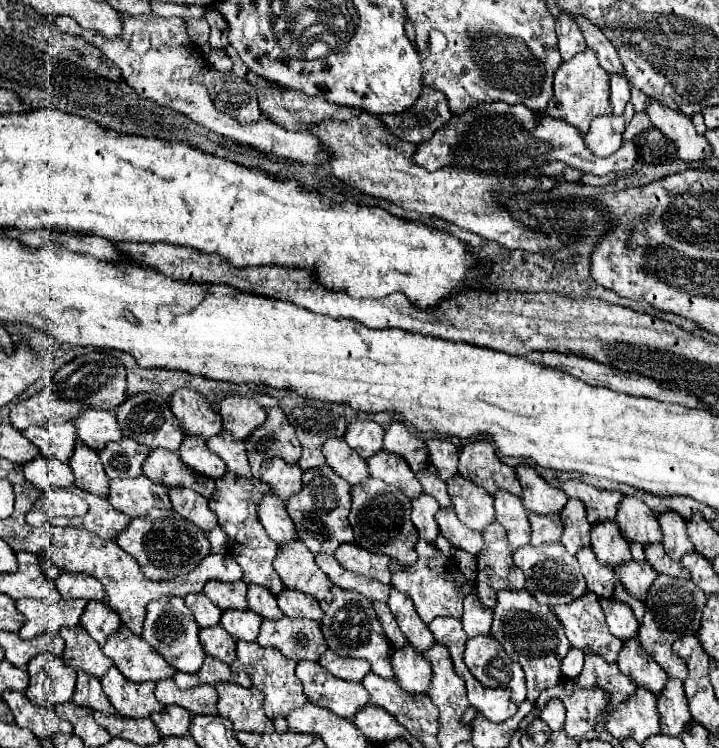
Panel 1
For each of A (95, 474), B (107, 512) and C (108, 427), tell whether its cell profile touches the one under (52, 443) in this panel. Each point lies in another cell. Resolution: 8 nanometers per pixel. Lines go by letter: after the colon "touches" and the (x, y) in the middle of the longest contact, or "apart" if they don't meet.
A: touches (73, 452)
B: apart
C: touches (75, 429)

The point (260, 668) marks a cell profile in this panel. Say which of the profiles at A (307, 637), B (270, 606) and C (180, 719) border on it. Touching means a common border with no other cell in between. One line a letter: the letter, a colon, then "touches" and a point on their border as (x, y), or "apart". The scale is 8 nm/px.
A: touches (278, 650)
B: apart
C: apart

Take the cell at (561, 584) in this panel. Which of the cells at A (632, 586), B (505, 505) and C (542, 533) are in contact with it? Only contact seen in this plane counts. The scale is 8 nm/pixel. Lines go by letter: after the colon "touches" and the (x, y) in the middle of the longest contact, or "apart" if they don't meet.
A: apart
B: touches (520, 547)
C: touches (544, 543)

